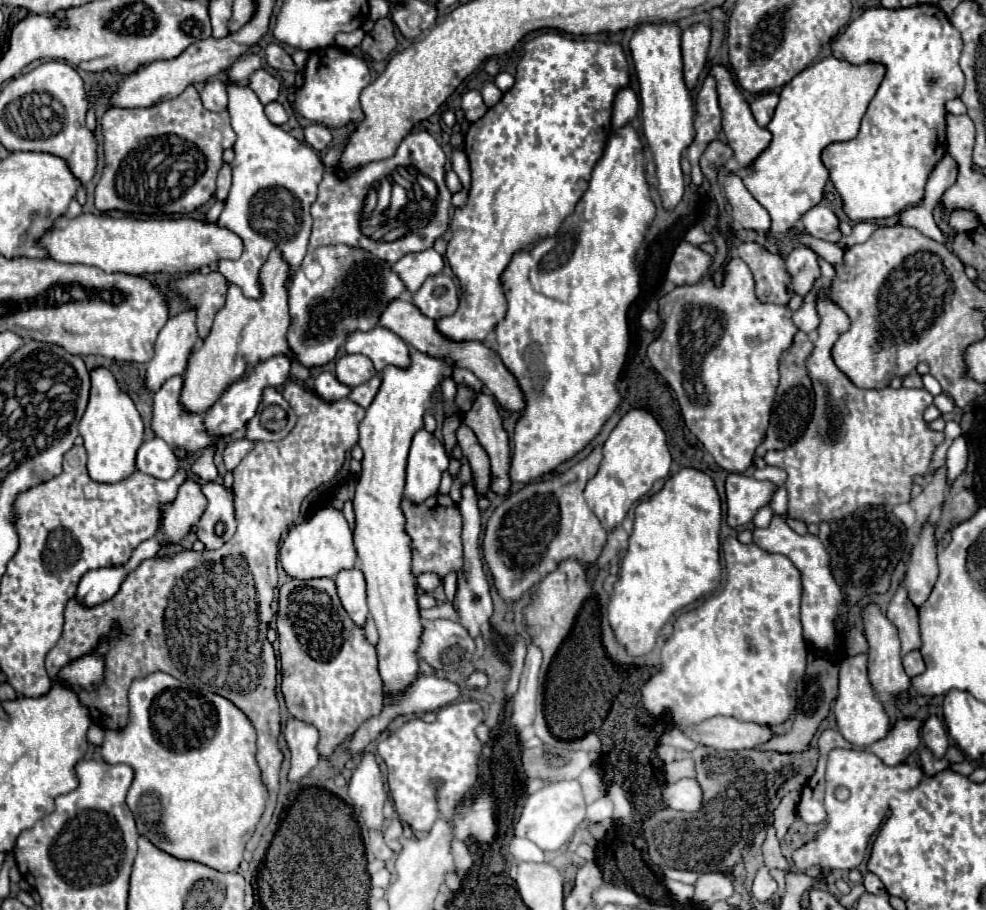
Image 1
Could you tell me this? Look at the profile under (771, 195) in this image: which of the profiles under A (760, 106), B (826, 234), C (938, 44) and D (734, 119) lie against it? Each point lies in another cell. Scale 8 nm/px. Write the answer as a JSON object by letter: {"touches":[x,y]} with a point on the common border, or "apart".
{"A":{"touches":[774,109]},"B":{"touches":[810,208]},"C":{"touches":[865,110]},"D":{"touches":[760,153]}}

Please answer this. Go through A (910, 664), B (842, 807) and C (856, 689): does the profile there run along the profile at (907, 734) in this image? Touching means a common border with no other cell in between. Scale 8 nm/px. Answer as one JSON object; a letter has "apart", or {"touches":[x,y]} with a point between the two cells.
{"A":"apart","B":{"touches":[881,760]},"C":{"touches":[879,738]}}

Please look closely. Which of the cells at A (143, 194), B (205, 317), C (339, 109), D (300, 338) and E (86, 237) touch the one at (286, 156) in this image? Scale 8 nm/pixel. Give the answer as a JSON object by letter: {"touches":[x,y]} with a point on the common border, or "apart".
{"A":{"touches":[231,127]},"B":{"touches":[223,276]},"C":"apart","D":{"touches":[301,263]},"E":{"touches":[234,234]}}

